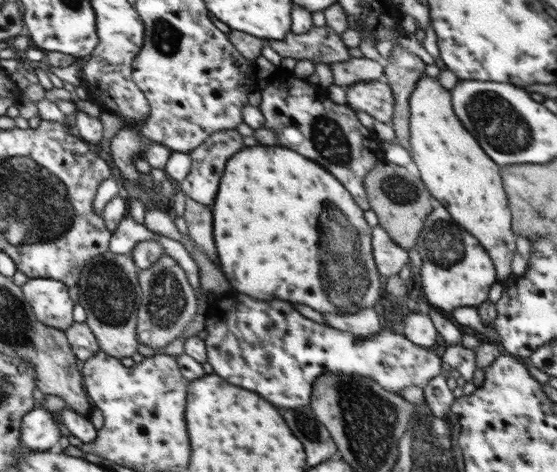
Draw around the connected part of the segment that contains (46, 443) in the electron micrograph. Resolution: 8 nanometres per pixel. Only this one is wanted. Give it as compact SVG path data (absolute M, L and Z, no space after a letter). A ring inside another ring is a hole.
M42 404L26 415L26 435L22 435L21 443L30 452L49 451L60 439L60 431L52 421L52 413L40 409L40 406Z

